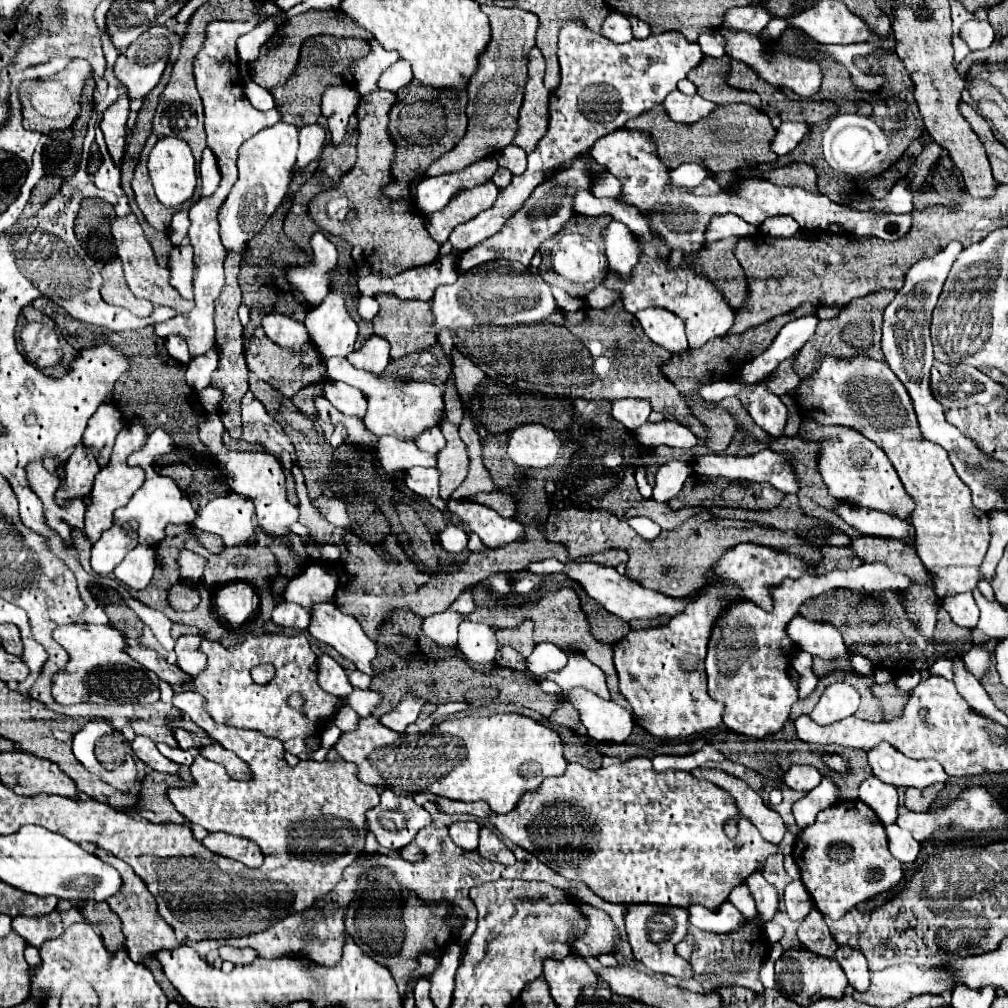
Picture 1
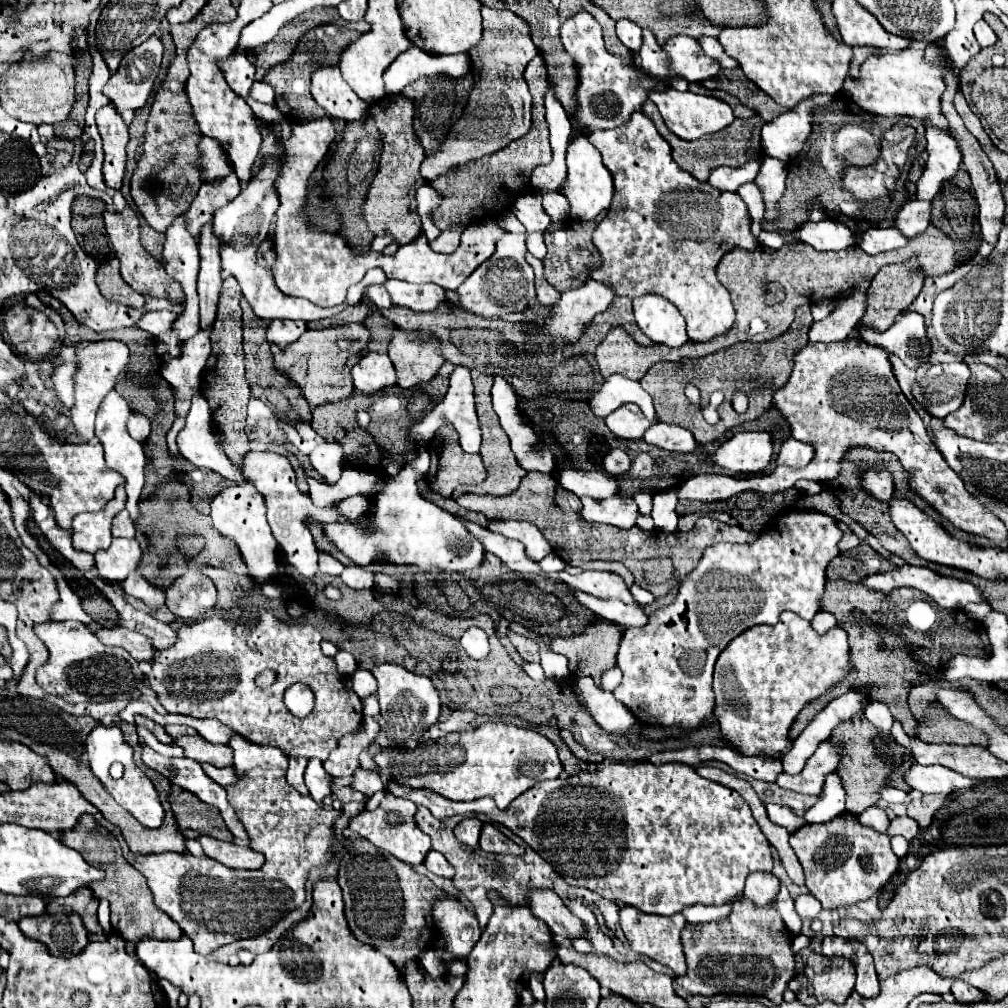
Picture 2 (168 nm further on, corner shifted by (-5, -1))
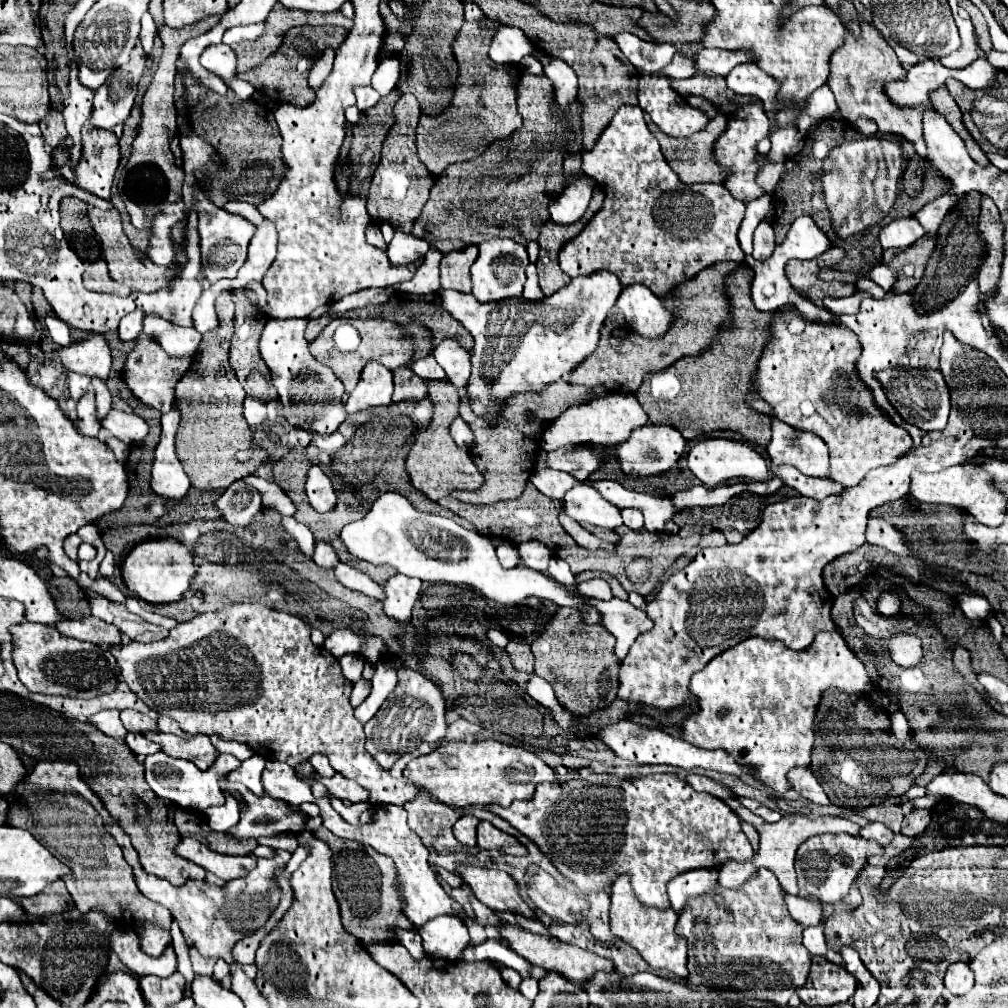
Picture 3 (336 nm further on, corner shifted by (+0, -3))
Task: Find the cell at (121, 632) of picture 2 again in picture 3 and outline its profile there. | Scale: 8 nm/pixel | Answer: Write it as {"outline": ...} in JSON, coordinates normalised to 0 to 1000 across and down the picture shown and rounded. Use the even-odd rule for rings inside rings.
{"outline":[[[87,611],[87,613],[75,613],[75,615],[60,615],[54,619],[62,631],[71,631],[83,637],[93,637],[101,641],[109,639],[119,639],[119,625],[113,619],[105,619],[99,613]]]}

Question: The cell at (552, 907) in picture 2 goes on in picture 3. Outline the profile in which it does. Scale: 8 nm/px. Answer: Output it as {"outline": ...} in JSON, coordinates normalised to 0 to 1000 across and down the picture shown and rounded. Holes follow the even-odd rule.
{"outline":[[[454,857],[452,867],[468,881],[470,889],[490,901],[492,905],[510,905],[522,911],[530,911],[530,903],[516,891],[512,875],[498,863],[484,863],[464,857]]]}

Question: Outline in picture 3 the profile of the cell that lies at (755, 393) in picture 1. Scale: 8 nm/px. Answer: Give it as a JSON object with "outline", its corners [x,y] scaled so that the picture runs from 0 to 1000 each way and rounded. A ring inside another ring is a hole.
{"outline":[[[702,435],[702,437],[690,438],[683,450],[683,464],[700,482],[712,482],[714,478],[724,476],[724,474],[742,474],[748,478],[764,476],[764,466],[762,466],[760,456],[750,448],[750,444],[746,440],[716,437],[716,435]]]}

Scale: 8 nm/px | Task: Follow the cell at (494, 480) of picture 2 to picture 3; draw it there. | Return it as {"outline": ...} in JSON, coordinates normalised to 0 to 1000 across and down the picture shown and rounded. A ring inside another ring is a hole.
{"outline":[[[554,377],[546,381],[538,391],[516,391],[504,397],[504,401],[496,409],[494,421],[486,425],[478,415],[470,413],[462,393],[456,397],[456,413],[462,417],[462,421],[470,429],[470,442],[466,444],[466,454],[474,462],[476,470],[480,472],[480,482],[470,488],[448,488],[450,494],[462,500],[492,500],[497,496],[510,496],[518,490],[521,485],[526,468],[530,462],[530,452],[538,446],[538,429],[544,421],[548,421],[562,405],[581,401],[587,395],[587,385],[581,383],[567,383],[560,377]],[[528,411],[528,419],[526,419]],[[518,444],[518,446],[516,446]]]}

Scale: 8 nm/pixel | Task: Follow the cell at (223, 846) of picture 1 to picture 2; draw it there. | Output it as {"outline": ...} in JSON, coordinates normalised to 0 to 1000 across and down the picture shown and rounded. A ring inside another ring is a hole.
{"outline":[[[209,829],[195,831],[203,843],[203,847],[215,855],[221,855],[227,861],[257,861],[263,857],[263,849],[249,843],[247,839],[239,839],[233,835],[221,835]]]}

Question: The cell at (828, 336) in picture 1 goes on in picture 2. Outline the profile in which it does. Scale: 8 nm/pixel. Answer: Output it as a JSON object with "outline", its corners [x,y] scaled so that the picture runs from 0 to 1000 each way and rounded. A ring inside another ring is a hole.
{"outline":[[[904,256],[904,260],[894,260],[894,262],[880,262],[872,268],[872,272],[868,272],[868,276],[864,278],[864,284],[860,288],[860,306],[856,310],[856,315],[850,319],[850,325],[866,325],[870,329],[880,327],[886,317],[904,304],[904,300],[910,296],[910,292],[916,286],[916,278],[918,274],[912,272],[910,264],[908,264],[908,256]]]}

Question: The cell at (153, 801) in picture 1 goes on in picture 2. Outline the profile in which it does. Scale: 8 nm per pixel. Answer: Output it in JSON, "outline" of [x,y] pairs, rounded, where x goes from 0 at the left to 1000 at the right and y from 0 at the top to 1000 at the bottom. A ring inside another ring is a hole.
{"outline":[[[170,778],[170,786],[166,790],[170,804],[174,808],[178,825],[182,825],[184,831],[195,831],[195,829],[211,829],[215,833],[231,833],[231,827],[227,825],[225,817],[221,815],[215,802],[199,796],[193,792],[193,788],[186,786],[184,782],[176,782]]]}

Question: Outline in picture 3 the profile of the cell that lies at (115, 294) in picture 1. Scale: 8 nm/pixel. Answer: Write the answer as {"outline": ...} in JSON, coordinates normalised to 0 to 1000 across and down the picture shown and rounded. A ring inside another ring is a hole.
{"outline":[[[95,258],[87,262],[81,276],[83,276],[83,284],[93,290],[109,290],[117,294],[125,294],[129,290],[129,286],[125,286],[123,282],[117,282],[107,274],[107,264],[103,258]]]}

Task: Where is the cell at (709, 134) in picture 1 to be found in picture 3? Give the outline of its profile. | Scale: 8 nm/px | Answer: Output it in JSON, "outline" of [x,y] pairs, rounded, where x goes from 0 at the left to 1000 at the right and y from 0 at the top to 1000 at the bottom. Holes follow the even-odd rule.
{"outline":[[[712,113],[710,115],[710,125],[708,121],[704,125],[700,125],[696,131],[690,131],[688,135],[683,135],[683,137],[669,137],[669,135],[661,135],[647,119],[645,115],[639,115],[641,117],[641,123],[645,127],[645,131],[651,135],[653,143],[655,143],[655,149],[661,157],[661,161],[665,163],[665,167],[673,173],[673,177],[679,181],[679,183],[692,183],[692,181],[714,181],[716,179],[716,171],[712,171],[712,163],[708,163],[708,153],[704,151],[708,139],[718,131],[720,127],[720,115]]]}

